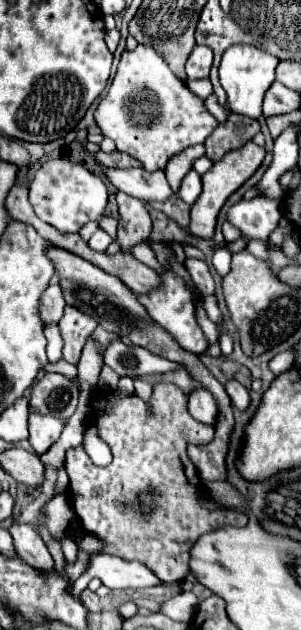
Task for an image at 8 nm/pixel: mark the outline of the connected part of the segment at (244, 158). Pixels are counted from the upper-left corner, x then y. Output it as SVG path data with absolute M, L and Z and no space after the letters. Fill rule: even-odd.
M253 140L245 142L241 148L237 150L231 150L227 152L221 160L217 160L213 164L211 170L207 170L203 174L203 192L201 196L197 198L197 202L191 206L191 224L189 224L189 230L195 234L195 236L201 236L201 238L211 238L213 232L215 232L215 222L217 222L217 214L221 210L221 206L225 204L225 200L247 180L253 176L253 172L261 166L265 158L265 148L257 146Z

